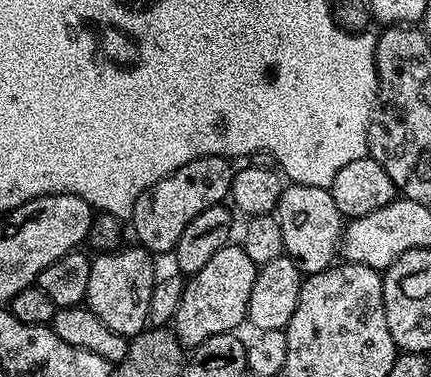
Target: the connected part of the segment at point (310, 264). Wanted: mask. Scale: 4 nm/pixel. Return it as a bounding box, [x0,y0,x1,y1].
[276,185,344,275]

